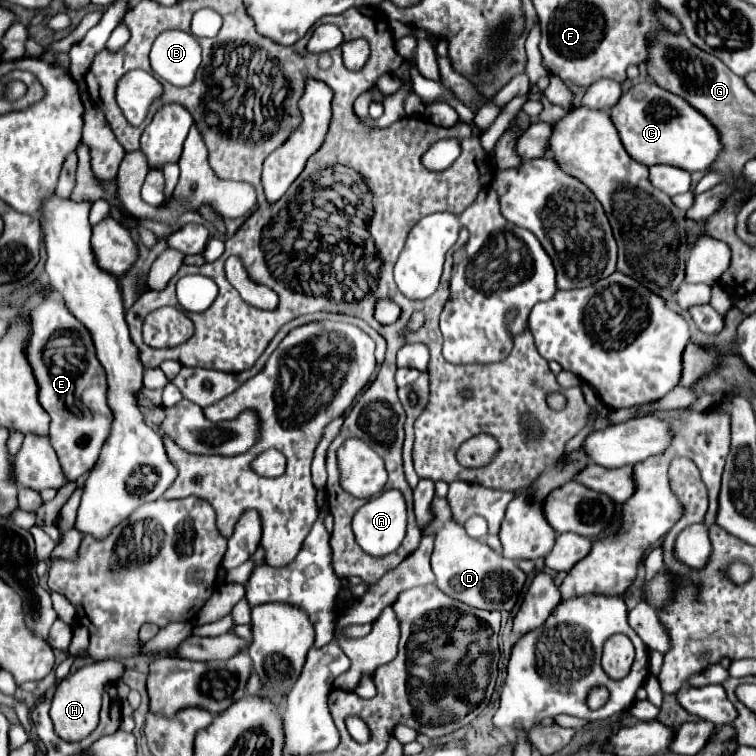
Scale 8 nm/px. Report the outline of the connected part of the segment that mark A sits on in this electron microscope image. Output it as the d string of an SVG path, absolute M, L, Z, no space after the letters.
M386 490L380 496L368 500L354 516L352 528L356 534L356 542L366 554L372 556L386 556L397 550L406 536L407 506L404 496L398 490Z

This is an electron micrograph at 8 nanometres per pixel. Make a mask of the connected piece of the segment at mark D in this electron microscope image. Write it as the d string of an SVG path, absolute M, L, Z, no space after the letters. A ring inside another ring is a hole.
M434 496L432 500L432 520L422 528L422 534L434 536L432 552L432 570L436 574L436 586L468 606L482 610L506 610L510 612L518 602L518 596L524 588L526 574L518 568L516 562L496 554L486 542L474 540L466 534L464 526L458 524L452 516L450 504L446 498ZM510 578L510 580L504 580Z

